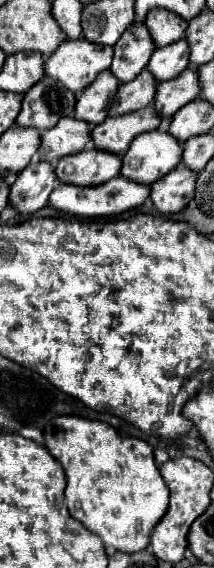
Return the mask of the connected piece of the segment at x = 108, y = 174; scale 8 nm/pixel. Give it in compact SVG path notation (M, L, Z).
M92 148L60 158L56 166L56 174L64 184L98 186L118 176L120 168L122 168L120 156L110 154L106 150Z

